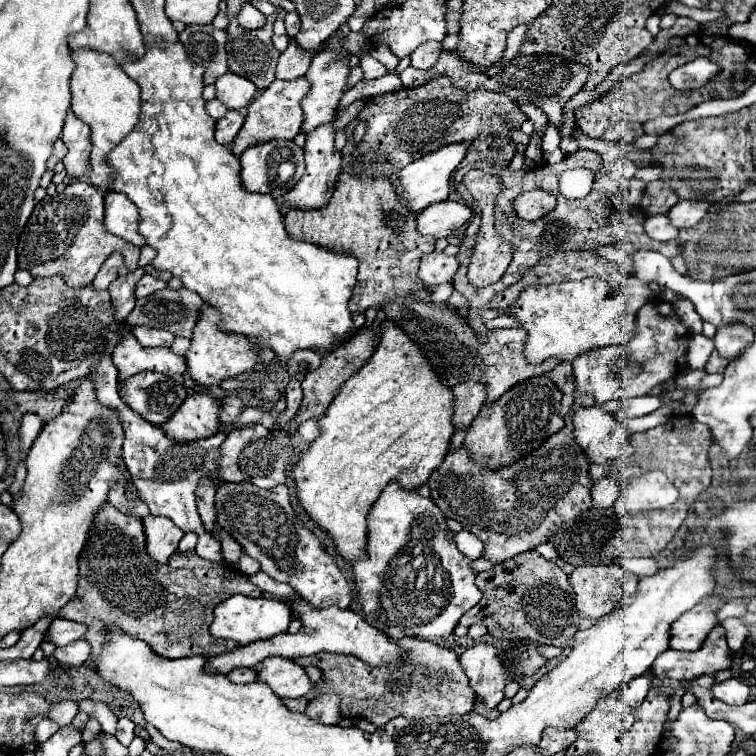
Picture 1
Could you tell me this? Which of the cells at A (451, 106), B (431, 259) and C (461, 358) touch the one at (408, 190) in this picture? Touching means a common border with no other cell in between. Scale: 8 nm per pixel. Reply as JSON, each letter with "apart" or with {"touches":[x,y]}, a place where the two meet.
{"A":{"touches":[435,149]},"B":"apart","C":{"touches":[405,202]}}

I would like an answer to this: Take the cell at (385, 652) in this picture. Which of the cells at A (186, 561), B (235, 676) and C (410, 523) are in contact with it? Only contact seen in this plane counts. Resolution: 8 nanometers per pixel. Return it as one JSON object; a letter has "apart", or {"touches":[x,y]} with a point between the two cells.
{"A":{"touches":[221,652]},"B":{"touches":[239,667]},"C":{"touches":[374,625]}}

